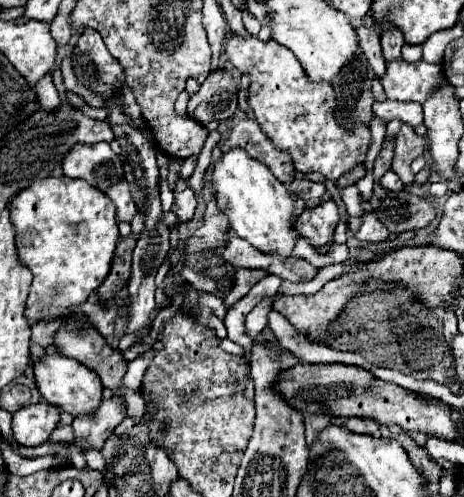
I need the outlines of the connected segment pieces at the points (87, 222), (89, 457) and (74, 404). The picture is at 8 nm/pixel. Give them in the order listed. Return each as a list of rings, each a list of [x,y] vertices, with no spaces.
[[[46,177],[34,181],[30,187],[22,189],[10,203],[10,219],[16,227],[16,249],[18,257],[26,261],[28,269],[34,273],[30,295],[26,301],[24,315],[32,321],[54,319],[68,313],[70,307],[80,305],[88,295],[98,289],[110,271],[110,261],[118,243],[118,223],[114,219],[114,205],[106,193],[86,185],[82,179],[70,177]]]
[[[84,445],[84,447],[82,447],[82,453],[84,453],[84,457],[86,457],[86,465],[88,465],[88,467],[98,469],[98,471],[104,473],[104,457],[102,457],[102,453],[100,453],[98,449]]]
[[[58,353],[48,355],[46,359],[34,363],[34,377],[36,377],[36,387],[42,393],[44,401],[60,407],[62,411],[68,411],[72,417],[94,413],[102,401],[104,387],[102,381],[98,381],[98,375],[70,357],[62,357]]]

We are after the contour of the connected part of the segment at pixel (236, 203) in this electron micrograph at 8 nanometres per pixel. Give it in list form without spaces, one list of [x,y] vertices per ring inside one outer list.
[[[232,147],[208,169],[206,185],[212,189],[218,209],[228,217],[230,227],[238,237],[246,239],[262,253],[276,253],[290,257],[294,247],[294,199],[292,193],[270,173],[268,165],[262,165],[246,153],[242,147]]]

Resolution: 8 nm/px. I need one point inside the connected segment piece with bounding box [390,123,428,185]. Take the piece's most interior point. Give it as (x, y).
(407, 146)

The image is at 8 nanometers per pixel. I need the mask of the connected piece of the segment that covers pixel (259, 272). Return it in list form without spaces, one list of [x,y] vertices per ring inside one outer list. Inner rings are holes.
[[[238,269],[235,274],[234,286],[223,299],[226,308],[229,309],[238,300],[246,296],[251,287],[266,275],[267,272],[262,269]]]

